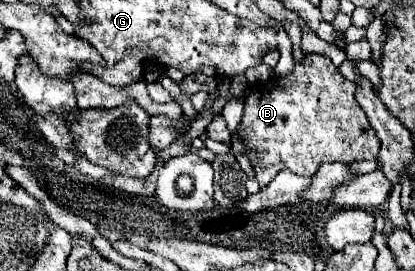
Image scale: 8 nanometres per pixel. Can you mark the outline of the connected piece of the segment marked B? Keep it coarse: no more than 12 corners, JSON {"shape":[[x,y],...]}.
{"shape":[[308,53],[246,93],[260,187],[376,159],[356,85]]}

